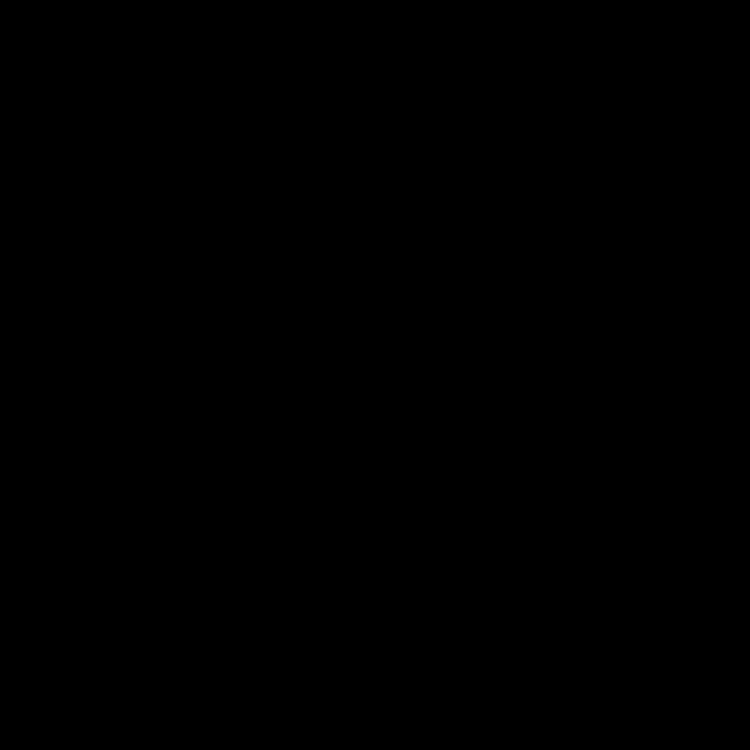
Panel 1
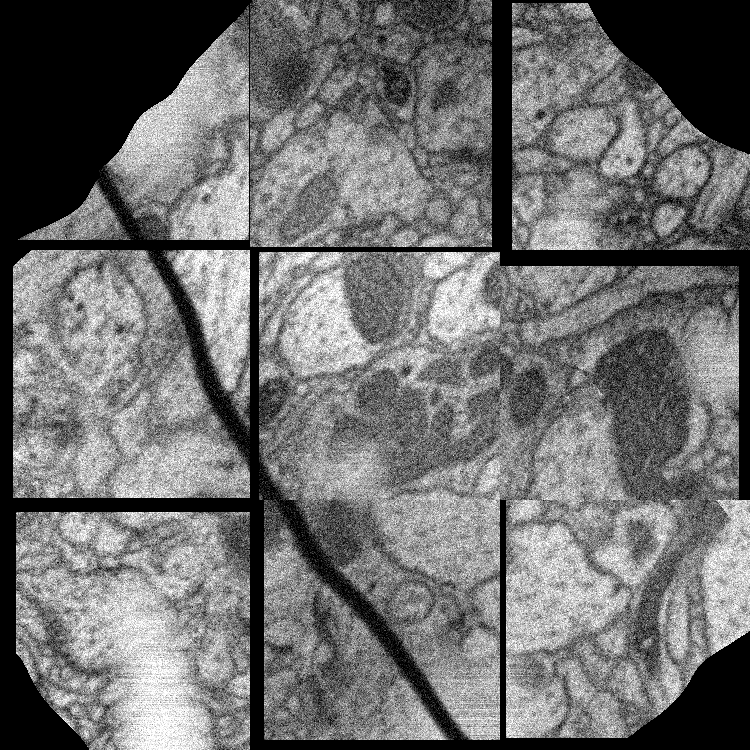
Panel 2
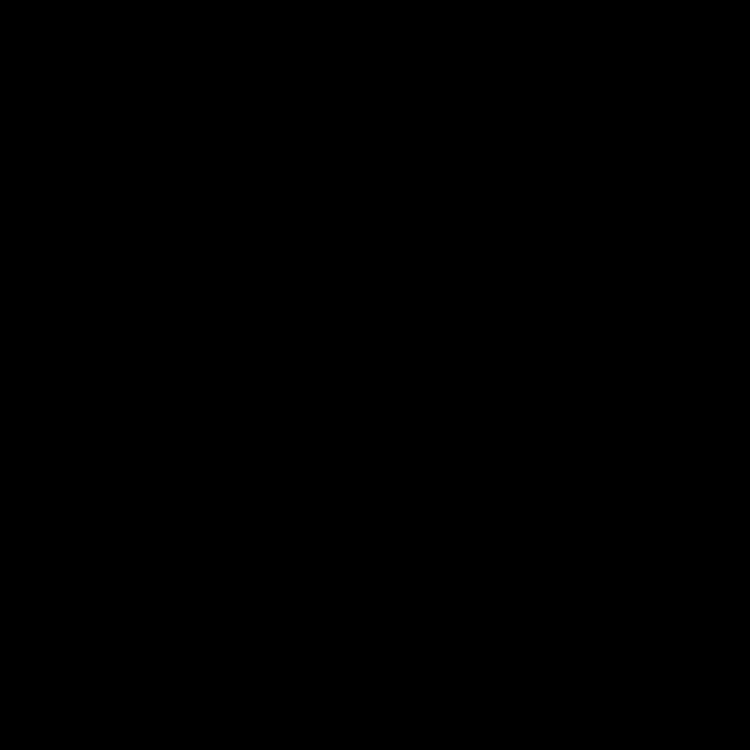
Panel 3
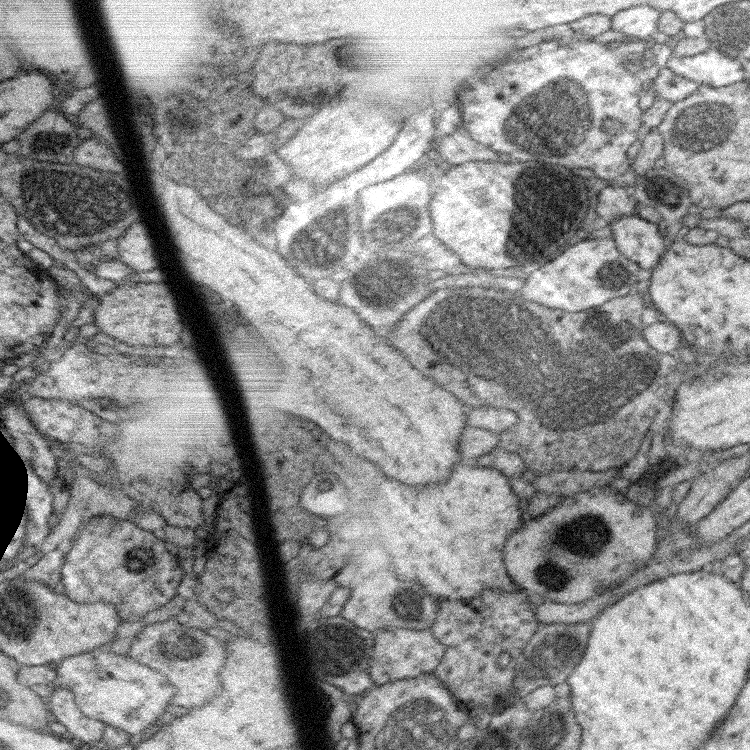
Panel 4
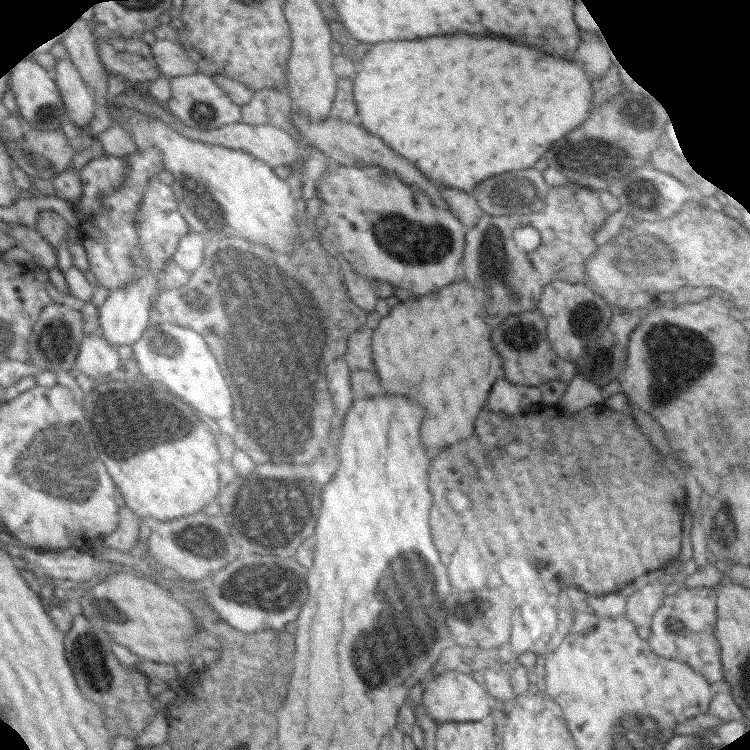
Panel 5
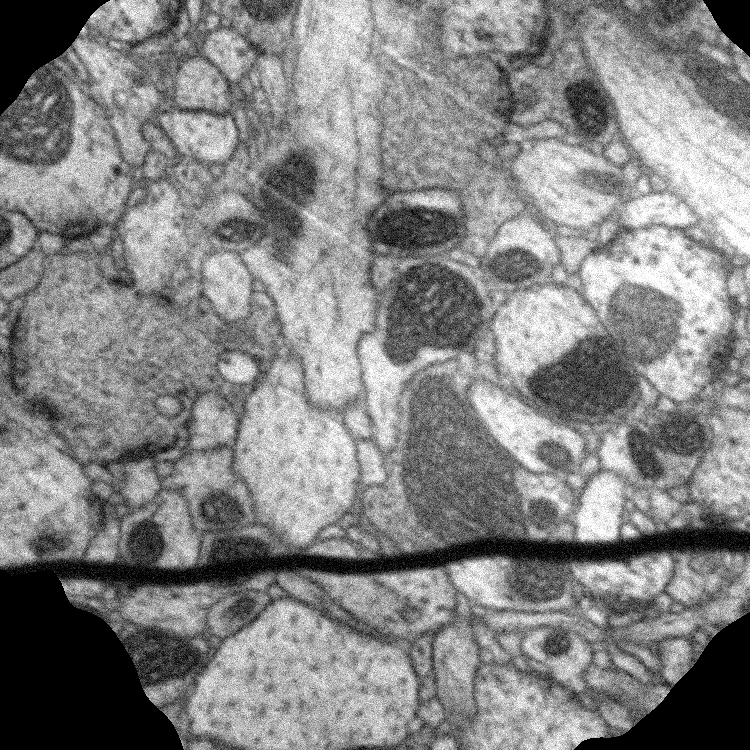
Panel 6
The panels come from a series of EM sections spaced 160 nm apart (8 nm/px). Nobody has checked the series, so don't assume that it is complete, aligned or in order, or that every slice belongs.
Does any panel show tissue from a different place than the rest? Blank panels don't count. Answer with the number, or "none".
none

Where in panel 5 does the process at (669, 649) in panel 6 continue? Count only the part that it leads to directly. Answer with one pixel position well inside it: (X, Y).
(80, 42)

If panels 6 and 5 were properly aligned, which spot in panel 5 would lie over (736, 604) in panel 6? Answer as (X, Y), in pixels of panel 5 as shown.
(15, 125)

